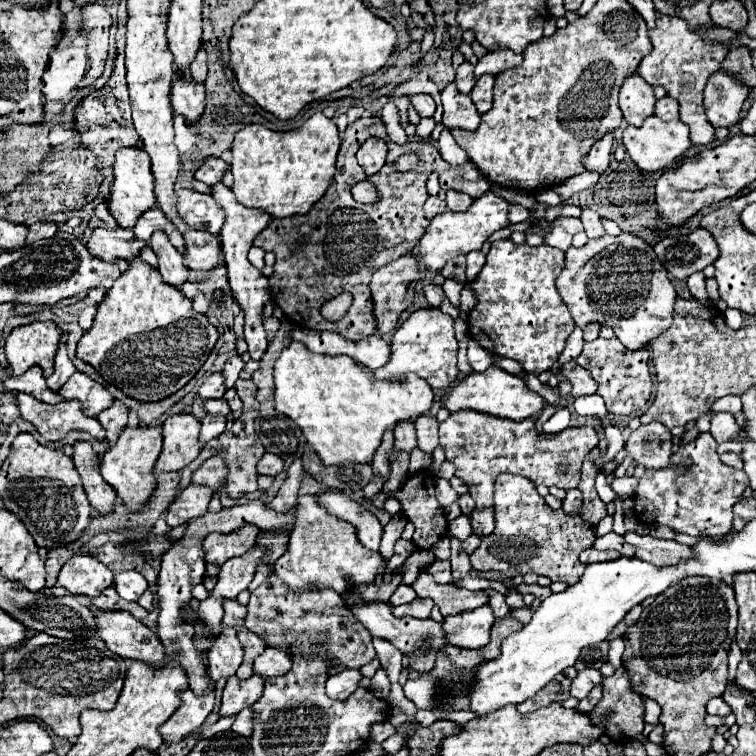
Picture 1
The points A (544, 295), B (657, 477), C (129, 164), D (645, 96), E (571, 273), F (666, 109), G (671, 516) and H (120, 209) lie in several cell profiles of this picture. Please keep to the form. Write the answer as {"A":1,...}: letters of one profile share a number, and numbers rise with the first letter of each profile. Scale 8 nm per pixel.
{"A":1,"B":2,"C":3,"D":4,"E":5,"F":6,"G":2,"H":3}

